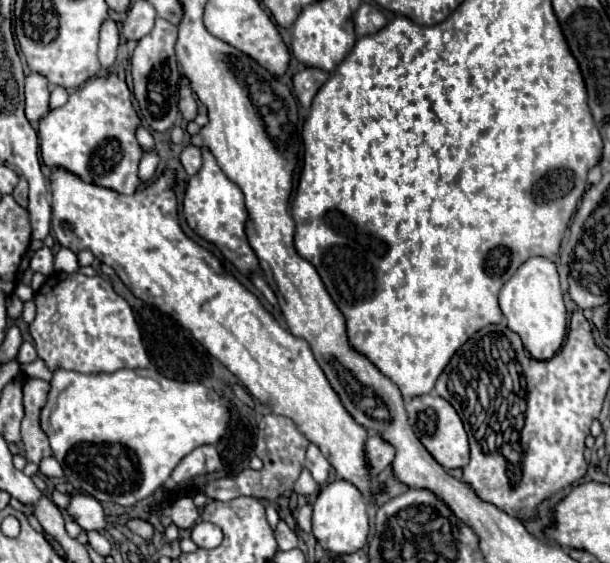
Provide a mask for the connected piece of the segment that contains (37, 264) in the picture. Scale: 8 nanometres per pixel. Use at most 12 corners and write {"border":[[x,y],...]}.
{"border":[[47,246],[31,258],[27,274],[53,270],[53,254]]}

